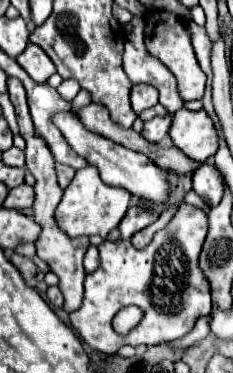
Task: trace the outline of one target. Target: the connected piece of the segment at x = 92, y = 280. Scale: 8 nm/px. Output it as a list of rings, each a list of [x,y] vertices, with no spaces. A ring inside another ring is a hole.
[[[182,204],[178,208],[176,216],[168,222],[168,226],[162,228],[160,232],[156,232],[154,242],[150,242],[148,248],[144,248],[144,250],[136,250],[128,240],[116,240],[116,242],[104,240],[98,246],[98,250],[102,252],[100,266],[92,274],[86,274],[86,280],[84,280],[84,286],[86,286],[84,304],[80,310],[70,314],[72,328],[82,336],[82,340],[86,344],[90,344],[94,350],[100,350],[104,354],[116,354],[126,344],[158,346],[158,344],[172,342],[172,340],[178,340],[184,334],[188,334],[194,328],[196,318],[210,314],[210,306],[212,306],[210,304],[210,284],[198,266],[198,254],[202,250],[206,232],[208,232],[206,212],[202,212],[200,208],[194,208],[190,204]],[[130,304],[136,304],[138,308],[142,308],[144,318],[130,334],[122,336],[122,334],[114,332],[112,318],[120,308],[130,306]]]

